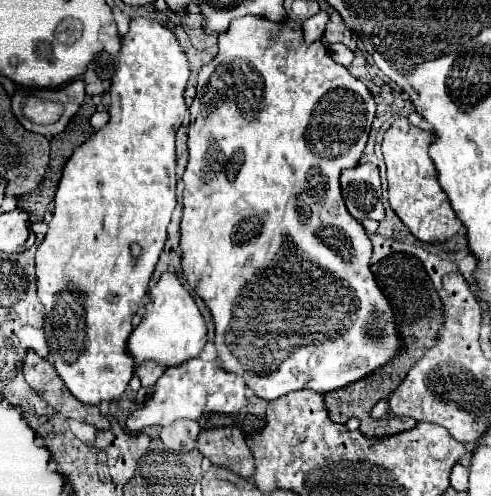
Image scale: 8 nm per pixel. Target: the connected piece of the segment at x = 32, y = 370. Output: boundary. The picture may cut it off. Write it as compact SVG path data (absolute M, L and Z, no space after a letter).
M34 350L26 352L24 378L32 388L36 388L38 396L42 400L46 400L64 418L88 422L90 426L94 426L98 430L110 428L110 422L106 420L106 416L100 414L98 406L82 404L82 402L74 400L74 396L70 396L70 392L66 392L66 386L62 384L62 378L58 376L58 372L54 372L54 366L46 358L38 356Z

